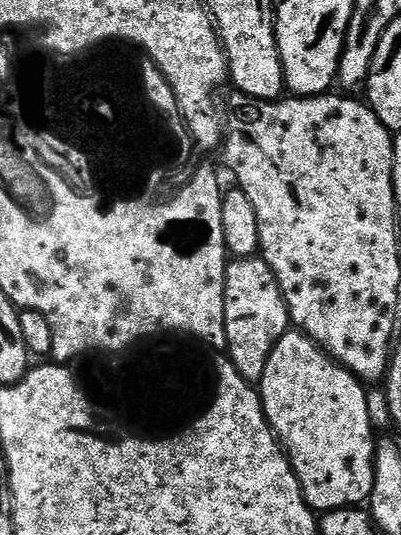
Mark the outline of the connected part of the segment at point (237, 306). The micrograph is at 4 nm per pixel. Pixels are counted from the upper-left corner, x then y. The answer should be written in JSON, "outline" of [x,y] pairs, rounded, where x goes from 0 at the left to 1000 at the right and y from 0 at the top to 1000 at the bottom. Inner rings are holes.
{"outline":[[[648,477],[574,484],[561,495],[561,639],[576,686],[596,692],[618,718],[648,720],[656,692],[666,692],[666,669],[676,669],[676,654],[686,654],[696,632],[706,632],[723,613],[721,574],[676,497],[666,497]]]}

